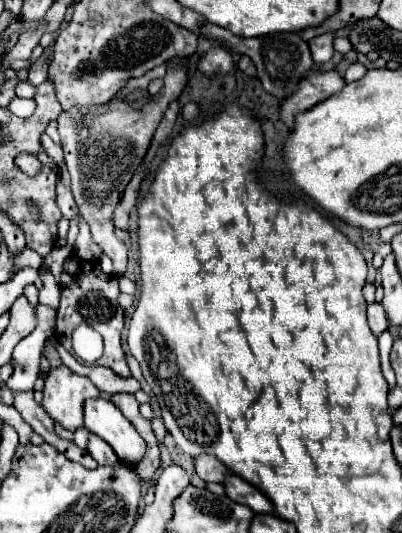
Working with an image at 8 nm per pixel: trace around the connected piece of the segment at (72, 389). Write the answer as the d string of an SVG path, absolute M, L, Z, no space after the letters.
M58 366L58 368L50 368L48 376L46 376L46 386L44 386L44 410L50 414L52 420L60 422L64 428L68 430L76 430L82 426L82 404L90 398L100 398L102 390L86 376L74 374L68 366Z

